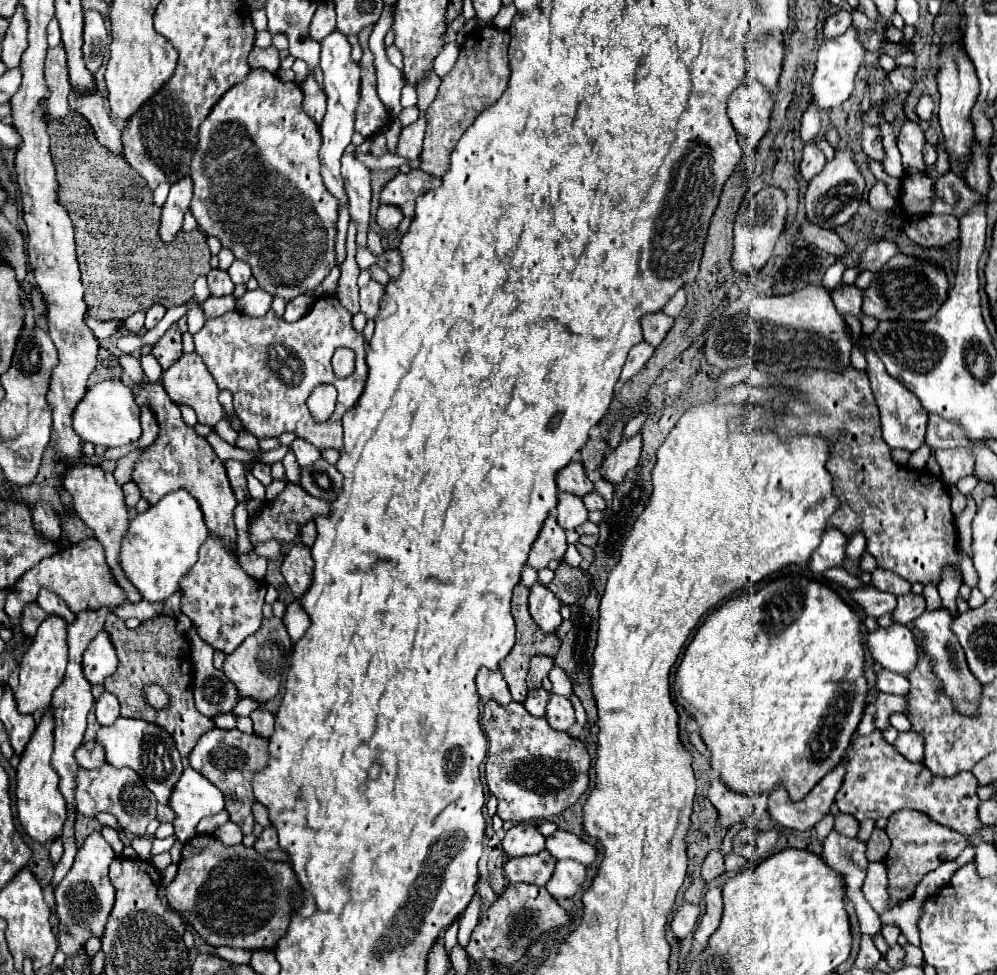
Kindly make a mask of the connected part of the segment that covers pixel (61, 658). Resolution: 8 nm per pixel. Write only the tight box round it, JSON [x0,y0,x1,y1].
[13,615,67,715]

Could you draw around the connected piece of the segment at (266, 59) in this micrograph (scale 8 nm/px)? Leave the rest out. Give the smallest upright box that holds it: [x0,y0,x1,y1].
[247,47,279,75]

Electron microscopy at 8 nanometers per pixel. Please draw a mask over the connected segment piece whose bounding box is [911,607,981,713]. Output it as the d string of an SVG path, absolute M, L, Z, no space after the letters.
M941 607L941 609L931 611L931 613L925 611L911 625L925 633L925 647L927 647L927 653L929 653L929 659L931 659L931 665L933 665L933 671L939 677L939 681L943 683L943 689L947 691L947 695L951 699L955 699L953 701L955 707L959 707L961 713L973 713L977 709L977 703L979 703L981 683L969 671L967 661L965 661L965 653L963 653L957 637L951 633L951 623L953 623L953 617Z

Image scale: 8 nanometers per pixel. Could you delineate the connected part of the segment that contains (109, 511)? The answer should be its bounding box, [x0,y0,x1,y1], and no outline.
[63,465,129,577]

